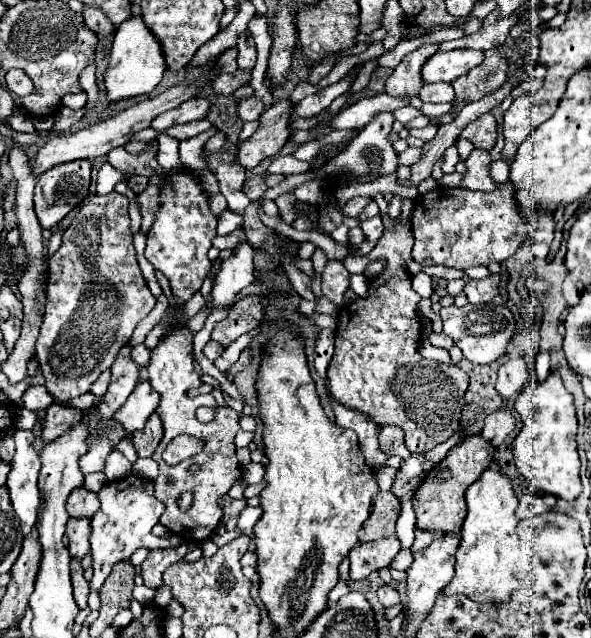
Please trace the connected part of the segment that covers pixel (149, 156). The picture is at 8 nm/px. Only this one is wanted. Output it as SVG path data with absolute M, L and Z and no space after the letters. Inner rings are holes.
M154 139L138 155L130 155L128 151L124 151L124 147L116 147L116 149L112 149L108 153L108 161L124 177L128 177L128 175L154 177L154 175L160 175L162 173L162 167L160 167L156 155L158 155L158 141Z

